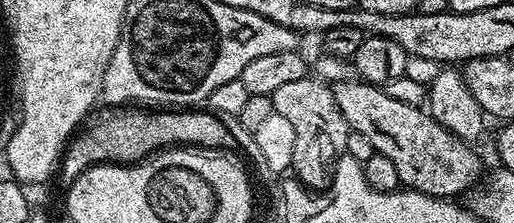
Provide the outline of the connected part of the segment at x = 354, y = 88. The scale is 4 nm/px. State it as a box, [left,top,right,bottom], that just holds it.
[332,79,481,199]

